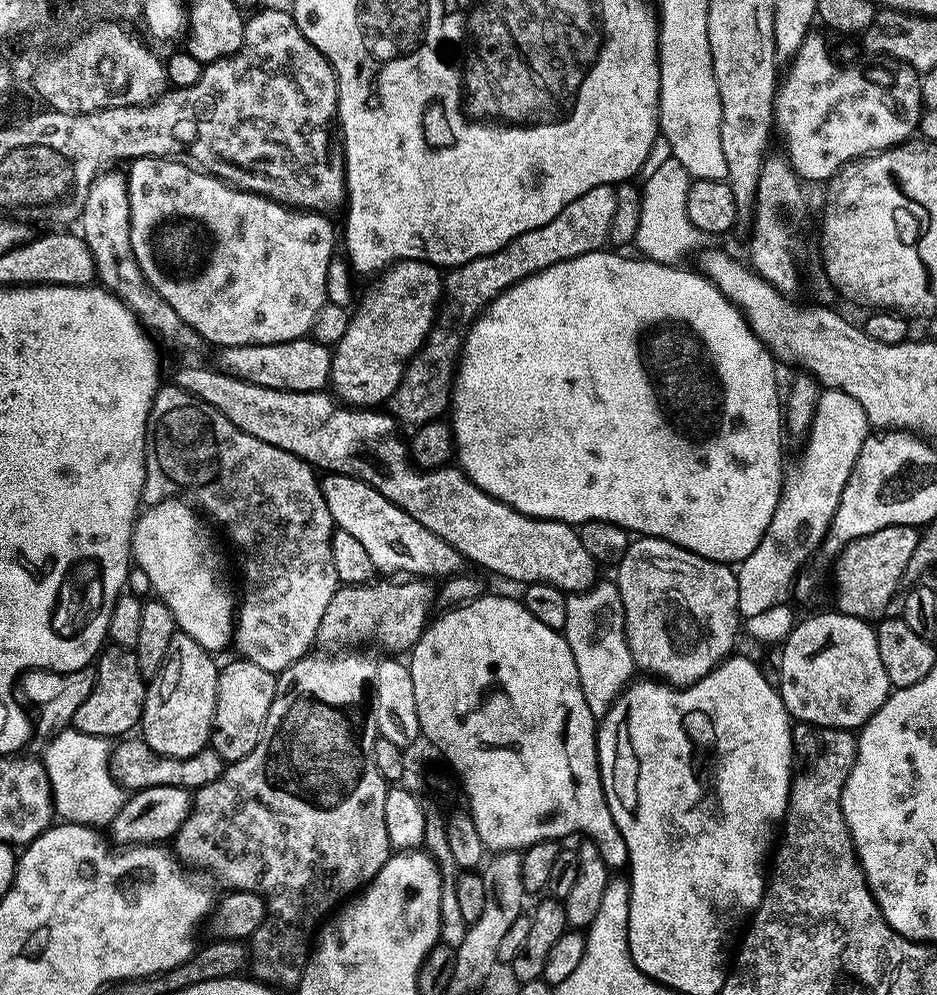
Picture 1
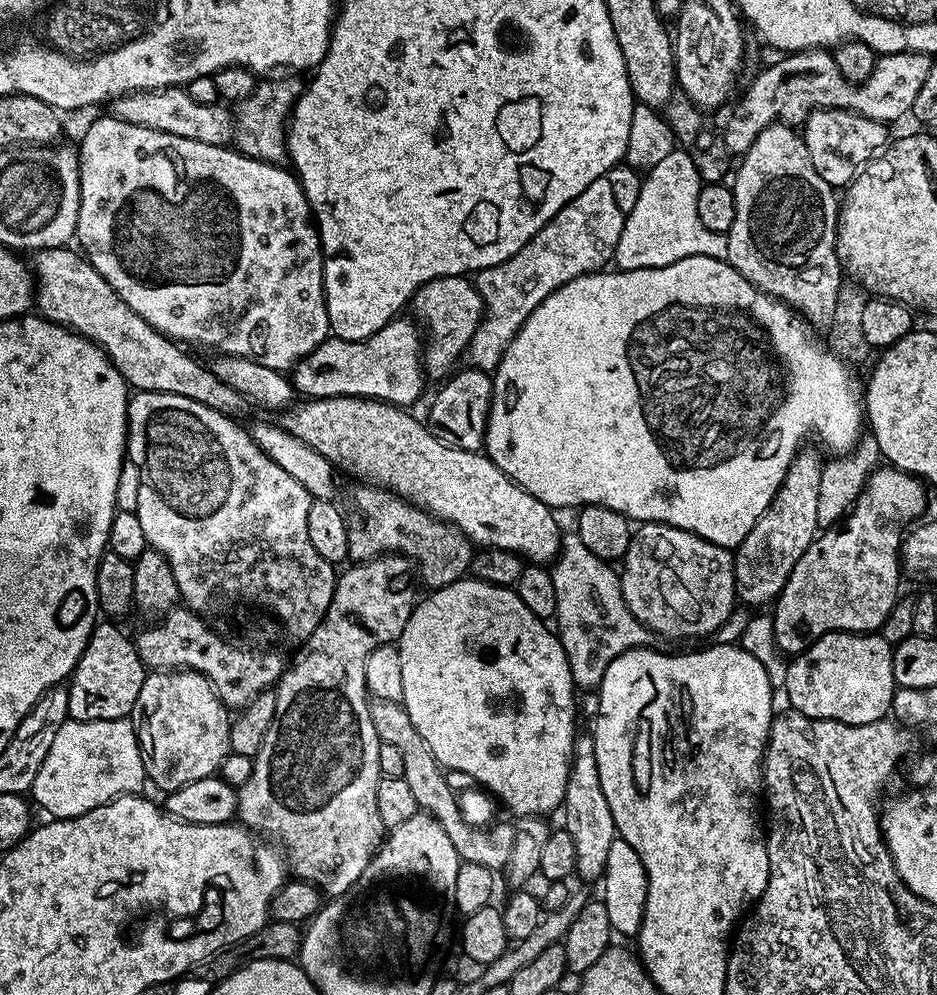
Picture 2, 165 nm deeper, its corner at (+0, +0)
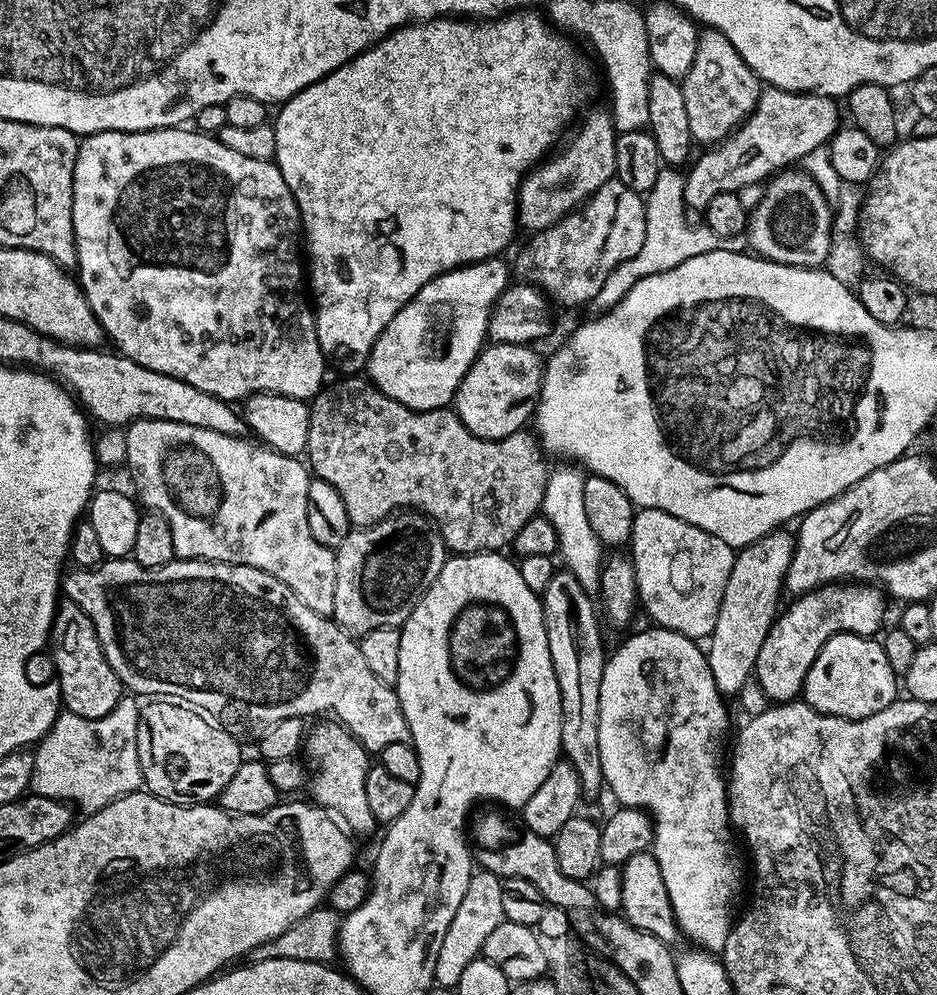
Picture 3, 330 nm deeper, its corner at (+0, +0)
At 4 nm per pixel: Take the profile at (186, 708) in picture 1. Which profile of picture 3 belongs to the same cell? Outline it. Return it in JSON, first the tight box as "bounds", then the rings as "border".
{"bounds":[137,698,242,802],"border":[[[152,698],[139,705],[137,752],[143,787],[161,800],[212,802],[242,763],[241,741],[197,709],[171,698]]]}

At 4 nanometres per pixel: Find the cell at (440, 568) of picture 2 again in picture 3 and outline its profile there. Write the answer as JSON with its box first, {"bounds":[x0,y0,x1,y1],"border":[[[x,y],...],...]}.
{"bounds":[306,374,550,556],"border":[[[348,374],[337,384],[329,383],[321,388],[317,396],[313,396],[310,401],[308,413],[310,414],[310,434],[308,435],[308,447],[306,449],[306,464],[311,475],[322,482],[330,482],[334,490],[338,490],[338,495],[346,505],[349,525],[357,528],[365,528],[371,524],[377,524],[379,520],[384,520],[397,510],[411,510],[413,512],[423,512],[440,532],[440,537],[444,539],[444,547],[449,553],[469,556],[475,552],[500,552],[507,549],[512,543],[512,539],[530,522],[530,518],[540,512],[542,498],[546,494],[548,485],[548,473],[550,464],[547,464],[545,453],[540,447],[540,441],[531,431],[521,430],[510,434],[501,440],[487,440],[478,438],[462,426],[462,422],[456,417],[455,411],[451,407],[435,408],[419,412],[410,410],[410,406],[402,406],[402,402],[394,402],[382,390],[372,386],[372,381],[360,374]]]}

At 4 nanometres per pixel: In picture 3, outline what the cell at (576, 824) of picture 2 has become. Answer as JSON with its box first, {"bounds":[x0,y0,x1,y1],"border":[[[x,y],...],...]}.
{"bounds":[542,570,606,797],"border":[[[558,570],[554,574],[554,578],[550,578],[550,586],[546,586],[546,590],[542,594],[542,603],[544,606],[544,625],[546,626],[546,642],[550,646],[550,658],[554,662],[554,678],[558,678],[558,690],[562,698],[562,738],[560,739],[560,750],[563,759],[568,760],[574,766],[574,770],[578,770],[578,778],[580,779],[580,790],[585,797],[596,796],[605,787],[604,775],[602,774],[602,754],[598,754],[598,694],[600,693],[600,683],[602,682],[602,670],[606,659],[606,651],[604,652],[604,640],[600,637],[600,624],[596,621],[596,608],[592,605],[593,597],[578,582],[578,578],[574,578],[574,574],[567,570]]]}

